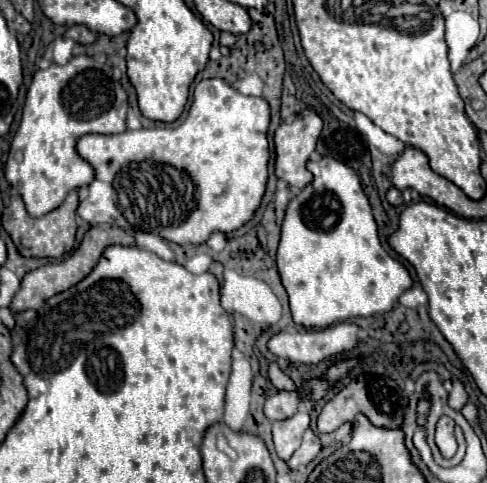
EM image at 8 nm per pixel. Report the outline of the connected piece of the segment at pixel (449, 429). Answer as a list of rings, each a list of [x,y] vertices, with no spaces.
[[[440,419],[438,425],[436,425],[434,441],[436,441],[436,445],[438,445],[438,449],[440,449],[444,459],[454,457],[454,453],[456,453],[455,425],[452,419]]]

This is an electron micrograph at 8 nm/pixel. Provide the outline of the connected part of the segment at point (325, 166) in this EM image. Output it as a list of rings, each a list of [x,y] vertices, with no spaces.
[[[320,157],[318,161],[310,159],[306,167],[312,171],[314,179],[296,197],[292,197],[286,207],[276,259],[282,285],[290,297],[294,323],[308,329],[328,327],[350,317],[370,317],[374,313],[390,311],[398,297],[410,289],[412,279],[408,269],[390,257],[380,245],[378,227],[358,175],[348,165],[332,157]]]

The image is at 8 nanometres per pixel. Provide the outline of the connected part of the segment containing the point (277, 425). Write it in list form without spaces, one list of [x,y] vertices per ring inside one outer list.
[[[306,411],[294,413],[290,419],[274,421],[272,435],[274,435],[274,447],[280,459],[288,461],[292,453],[300,447],[302,433],[309,428],[310,416]]]

